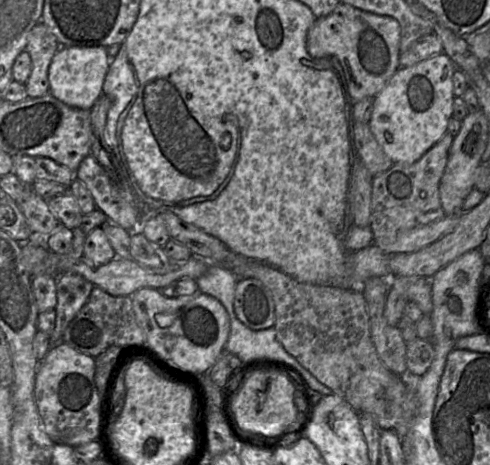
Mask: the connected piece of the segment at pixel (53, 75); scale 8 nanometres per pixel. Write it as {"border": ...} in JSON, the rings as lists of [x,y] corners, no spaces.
{"border":[[[104,46],[60,47],[48,69],[49,93],[70,107],[90,110],[103,94],[103,83],[110,63]]]}

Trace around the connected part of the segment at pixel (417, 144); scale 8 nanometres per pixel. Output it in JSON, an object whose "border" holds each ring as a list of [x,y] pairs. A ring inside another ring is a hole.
{"border":[[[435,55],[413,66],[399,68],[373,98],[368,125],[393,163],[418,161],[447,132],[453,113],[453,74],[456,69],[447,55]]]}

